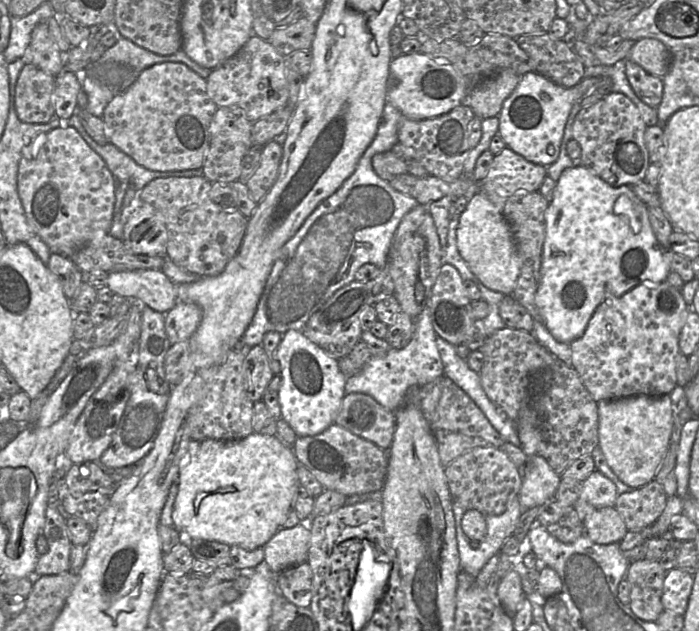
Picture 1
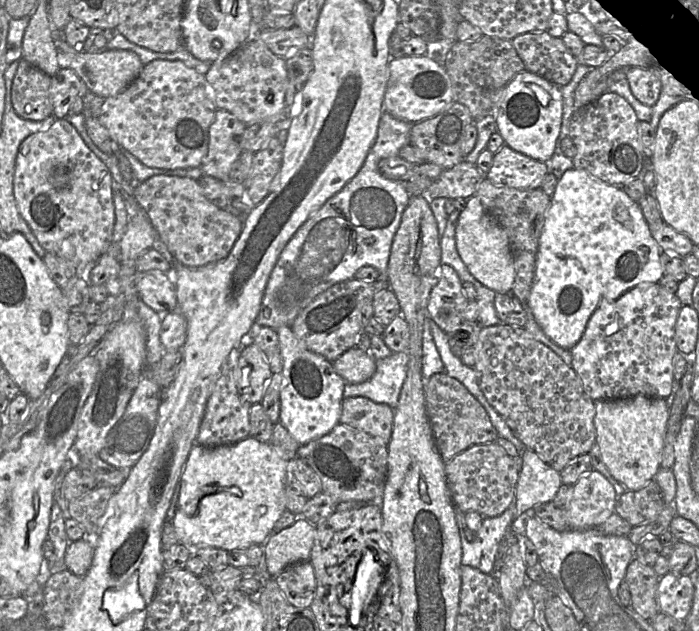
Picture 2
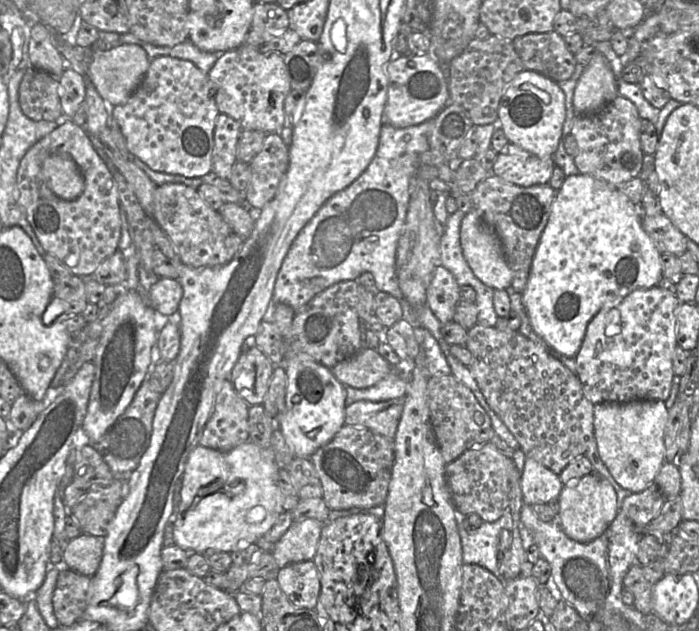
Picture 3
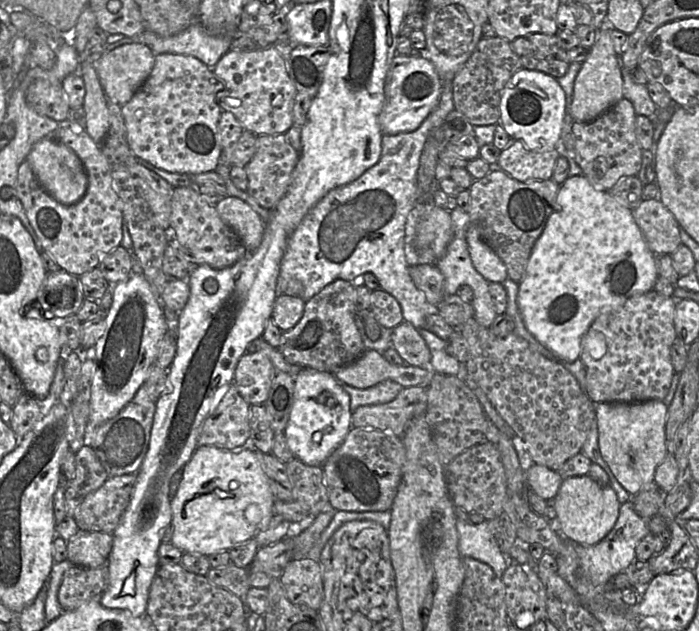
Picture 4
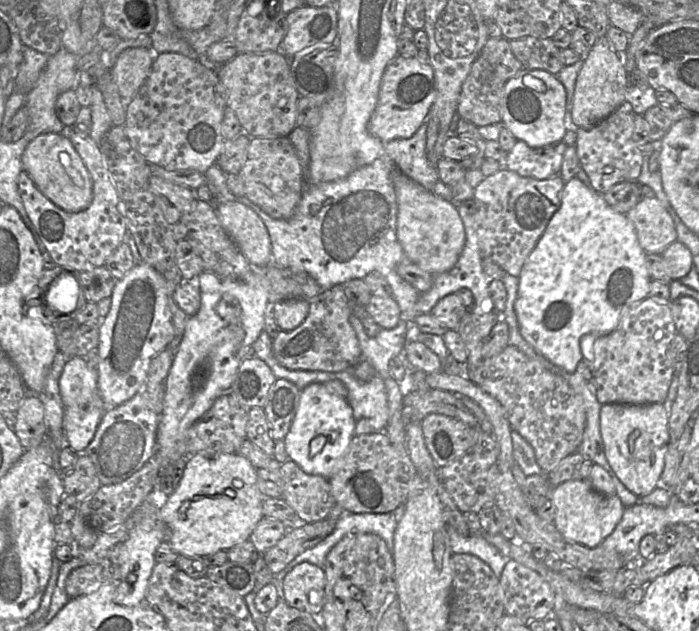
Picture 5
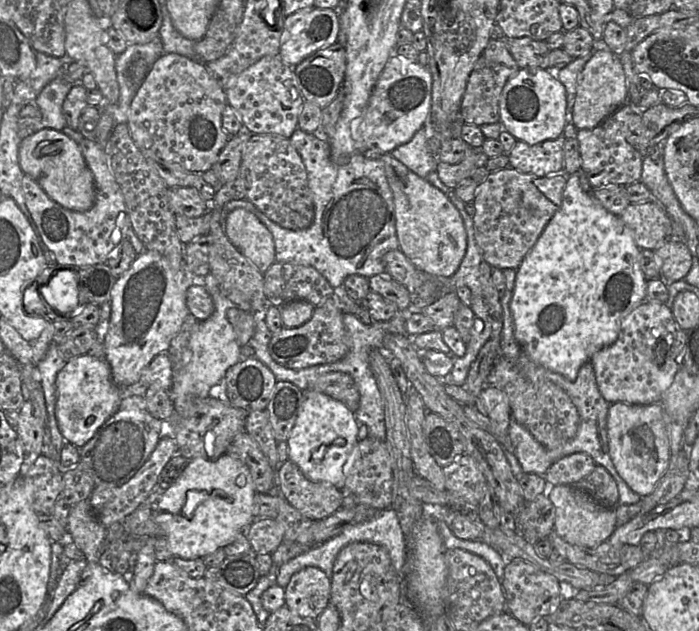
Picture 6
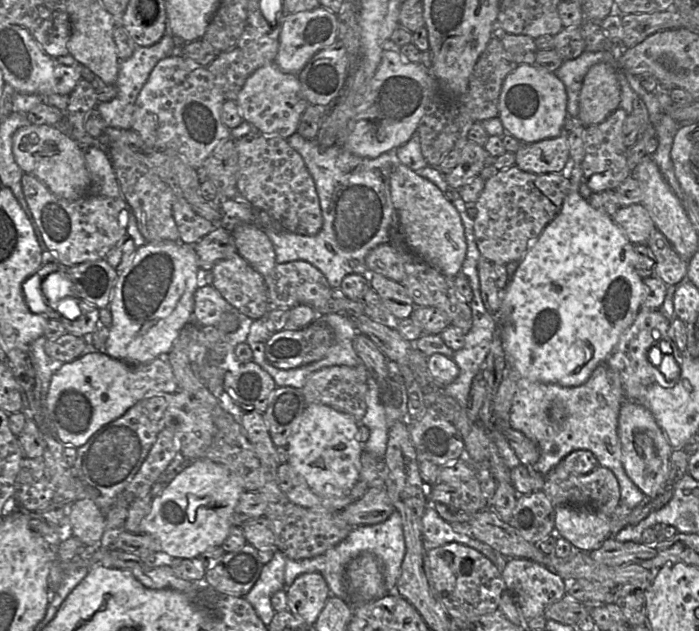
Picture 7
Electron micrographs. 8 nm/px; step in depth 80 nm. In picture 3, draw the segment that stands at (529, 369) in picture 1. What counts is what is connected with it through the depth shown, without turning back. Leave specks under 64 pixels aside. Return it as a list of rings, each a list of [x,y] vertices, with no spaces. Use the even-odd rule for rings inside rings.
[[[475,324],[468,329],[466,346],[472,355],[468,368],[480,391],[490,408],[513,434],[526,457],[536,460],[559,475],[569,463],[585,455],[594,439],[594,404],[585,397],[576,374],[518,330],[502,330],[495,326]]]

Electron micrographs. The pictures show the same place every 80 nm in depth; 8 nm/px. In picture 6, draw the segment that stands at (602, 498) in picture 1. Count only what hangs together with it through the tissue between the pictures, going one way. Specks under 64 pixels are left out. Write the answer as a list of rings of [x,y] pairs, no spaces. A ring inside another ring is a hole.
[[[575,485],[549,487],[547,495],[555,509],[554,532],[570,544],[594,548],[607,541],[616,529],[615,508],[602,506]]]

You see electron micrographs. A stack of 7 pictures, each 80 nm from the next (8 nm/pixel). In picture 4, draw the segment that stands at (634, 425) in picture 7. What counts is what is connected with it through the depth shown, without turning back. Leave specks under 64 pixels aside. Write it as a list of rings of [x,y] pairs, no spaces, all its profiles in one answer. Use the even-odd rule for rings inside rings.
[[[661,400],[595,404],[598,443],[602,458],[621,486],[631,495],[654,484],[655,471],[666,457],[668,407]]]

